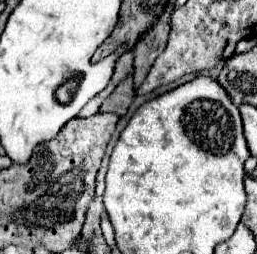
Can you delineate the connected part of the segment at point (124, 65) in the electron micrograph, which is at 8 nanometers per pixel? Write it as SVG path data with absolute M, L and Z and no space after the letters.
M133 49L119 57L117 67L115 67L115 73L113 73L113 77L111 77L109 85L101 91L101 97L107 97L107 95L117 87L117 83L119 83L121 79L125 79L129 73L133 73Z

